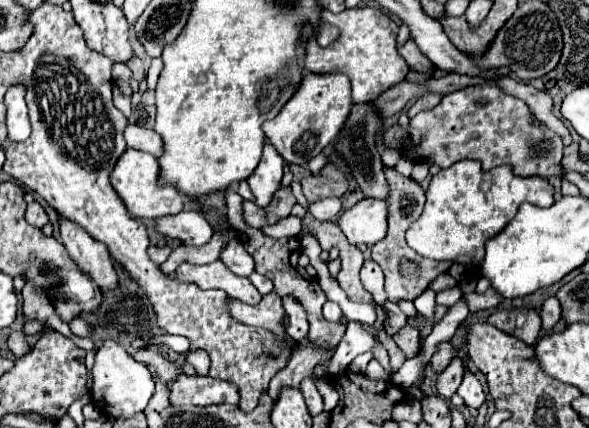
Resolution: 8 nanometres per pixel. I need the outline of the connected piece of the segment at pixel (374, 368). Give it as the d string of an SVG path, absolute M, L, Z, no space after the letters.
M372 359L365 371L366 376L368 376L372 381L391 381L390 377L385 372L384 368L381 366L377 359Z

